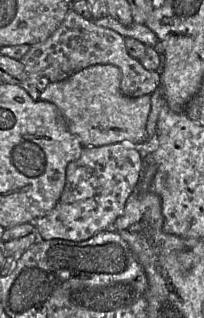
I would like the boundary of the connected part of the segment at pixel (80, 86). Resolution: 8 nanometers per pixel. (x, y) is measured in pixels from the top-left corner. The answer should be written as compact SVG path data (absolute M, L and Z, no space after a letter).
M93 65L65 80L50 83L40 100L53 103L60 111L66 127L83 147L128 143L147 151L145 128L151 106L151 95L132 98L120 90L121 70L114 65Z

